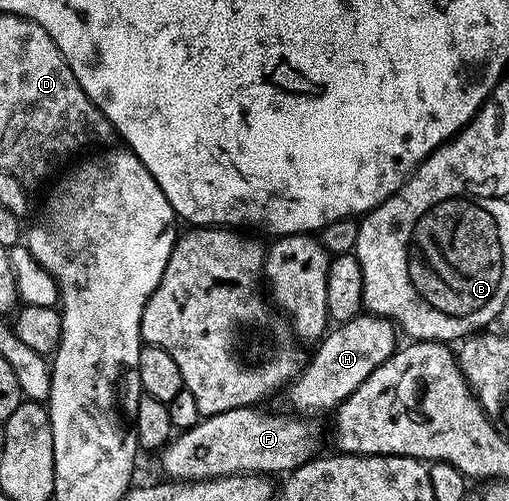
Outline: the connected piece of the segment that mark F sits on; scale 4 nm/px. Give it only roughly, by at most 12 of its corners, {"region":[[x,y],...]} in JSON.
{"region":[[232,408],[159,450],[171,480],[287,475],[316,420]]}

